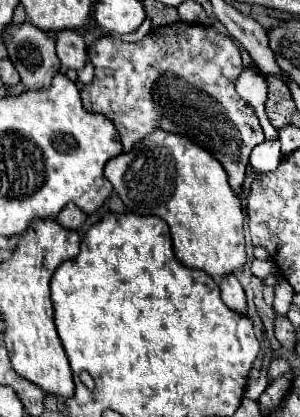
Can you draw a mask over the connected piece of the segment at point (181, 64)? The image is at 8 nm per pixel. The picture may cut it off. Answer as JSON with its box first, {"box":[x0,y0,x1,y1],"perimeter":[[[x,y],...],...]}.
{"box":[80,22,264,194],"perimeter":[[[176,22],[162,28],[152,28],[144,40],[132,44],[114,34],[102,36],[88,48],[88,58],[94,64],[94,78],[80,88],[82,104],[88,112],[102,114],[112,120],[124,150],[132,148],[136,140],[144,138],[156,128],[184,134],[214,154],[214,158],[224,166],[232,190],[236,194],[242,192],[250,152],[254,146],[264,142],[264,134],[254,108],[236,92],[236,80],[242,72],[242,58],[232,38],[216,32],[210,26]]]}

